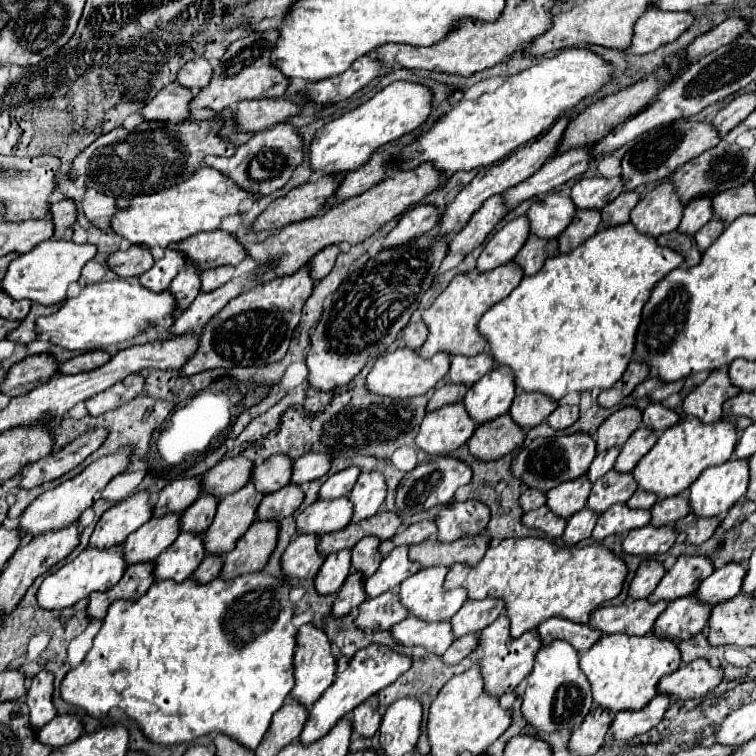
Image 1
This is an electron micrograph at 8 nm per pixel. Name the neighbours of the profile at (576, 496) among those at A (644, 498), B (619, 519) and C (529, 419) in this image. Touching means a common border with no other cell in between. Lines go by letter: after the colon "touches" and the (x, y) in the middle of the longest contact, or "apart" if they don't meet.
A: apart
B: apart
C: apart

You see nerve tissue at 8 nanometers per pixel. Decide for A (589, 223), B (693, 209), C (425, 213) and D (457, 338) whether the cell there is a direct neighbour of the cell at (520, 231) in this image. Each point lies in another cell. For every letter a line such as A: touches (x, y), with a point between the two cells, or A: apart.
A: apart
B: apart
C: apart
D: touches (492, 269)

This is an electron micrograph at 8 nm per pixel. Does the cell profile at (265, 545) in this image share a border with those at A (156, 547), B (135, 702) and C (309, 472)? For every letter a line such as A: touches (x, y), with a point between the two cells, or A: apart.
A: apart
B: touches (239, 575)
C: apart

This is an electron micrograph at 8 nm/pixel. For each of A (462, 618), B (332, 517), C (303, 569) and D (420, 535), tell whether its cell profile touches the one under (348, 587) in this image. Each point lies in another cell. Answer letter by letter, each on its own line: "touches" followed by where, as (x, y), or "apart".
A: apart
B: apart
C: apart
D: apart

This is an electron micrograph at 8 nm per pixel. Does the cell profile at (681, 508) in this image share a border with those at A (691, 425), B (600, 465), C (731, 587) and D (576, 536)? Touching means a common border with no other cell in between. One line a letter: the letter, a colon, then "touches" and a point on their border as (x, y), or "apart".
A: touches (671, 496)
B: apart
C: apart
D: apart

